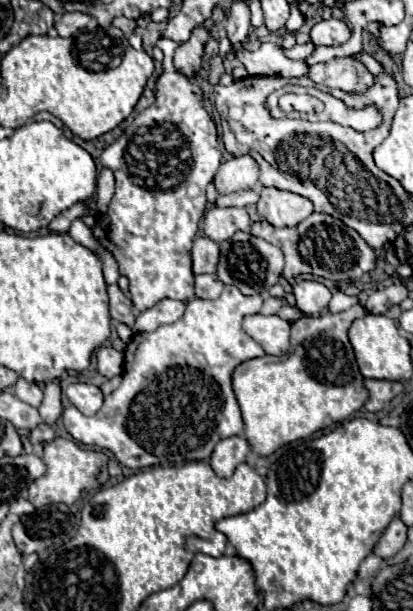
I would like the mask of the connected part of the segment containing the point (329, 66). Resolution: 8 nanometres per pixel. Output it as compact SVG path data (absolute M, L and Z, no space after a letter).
M336 57L326 63L312 65L310 79L346 93L366 93L372 87L374 75L362 63L350 57Z

